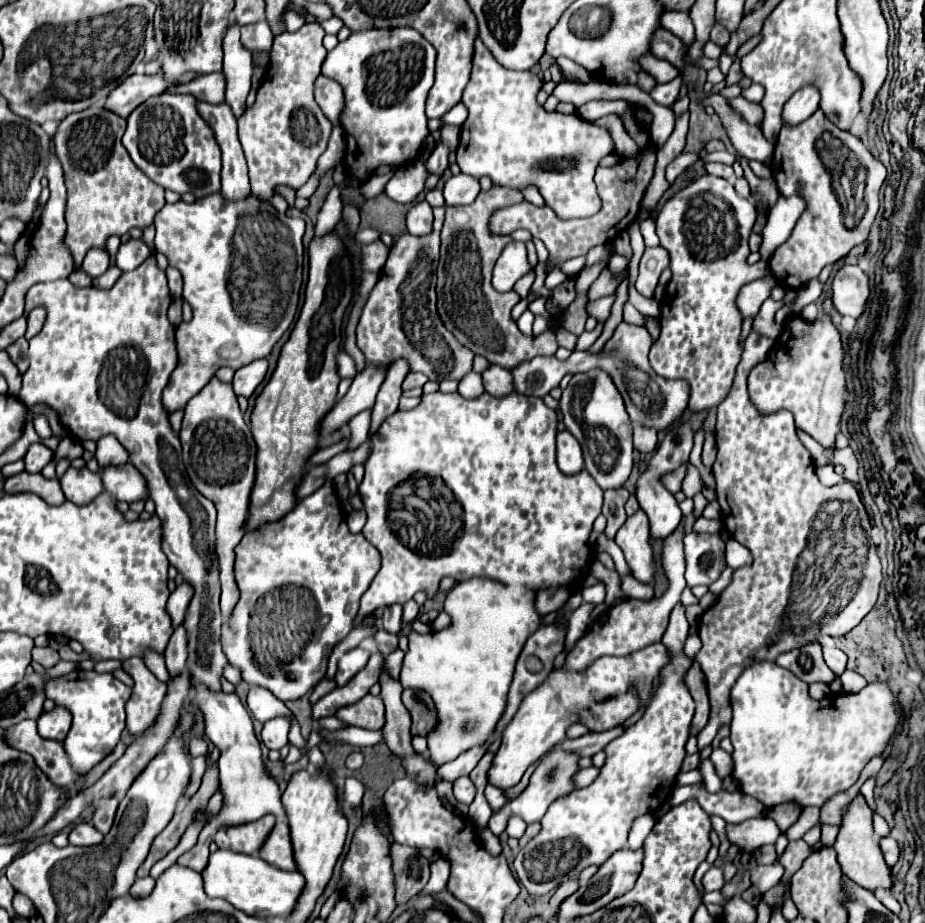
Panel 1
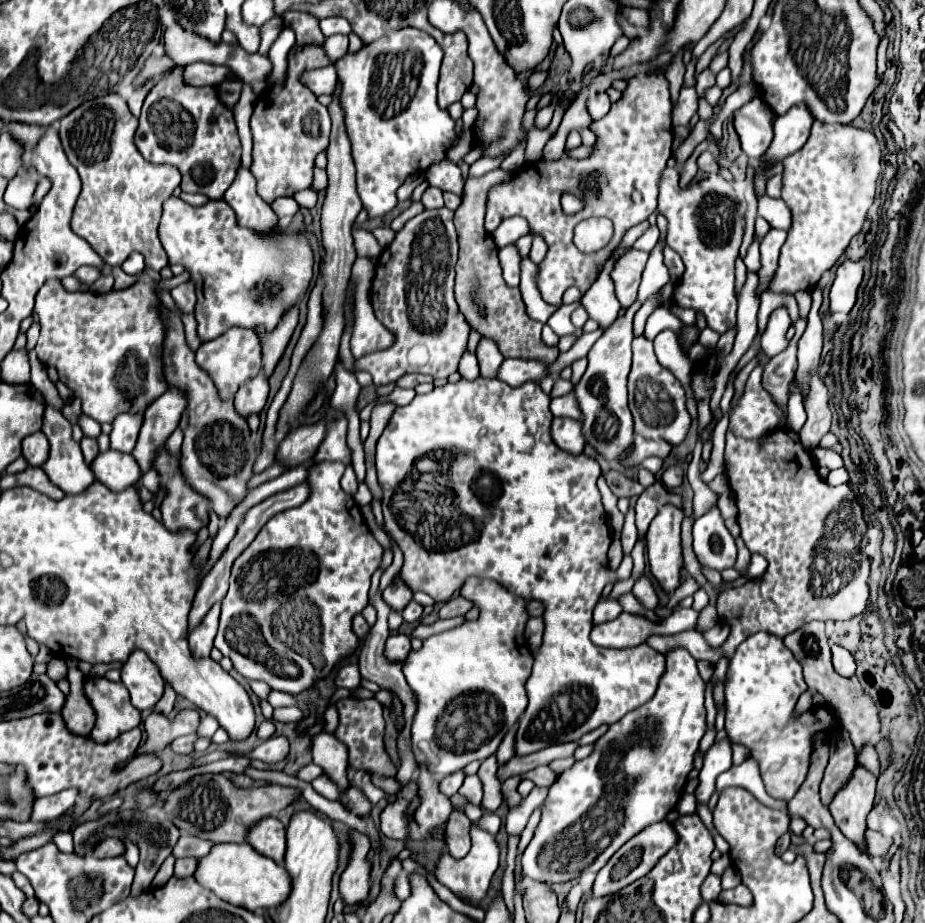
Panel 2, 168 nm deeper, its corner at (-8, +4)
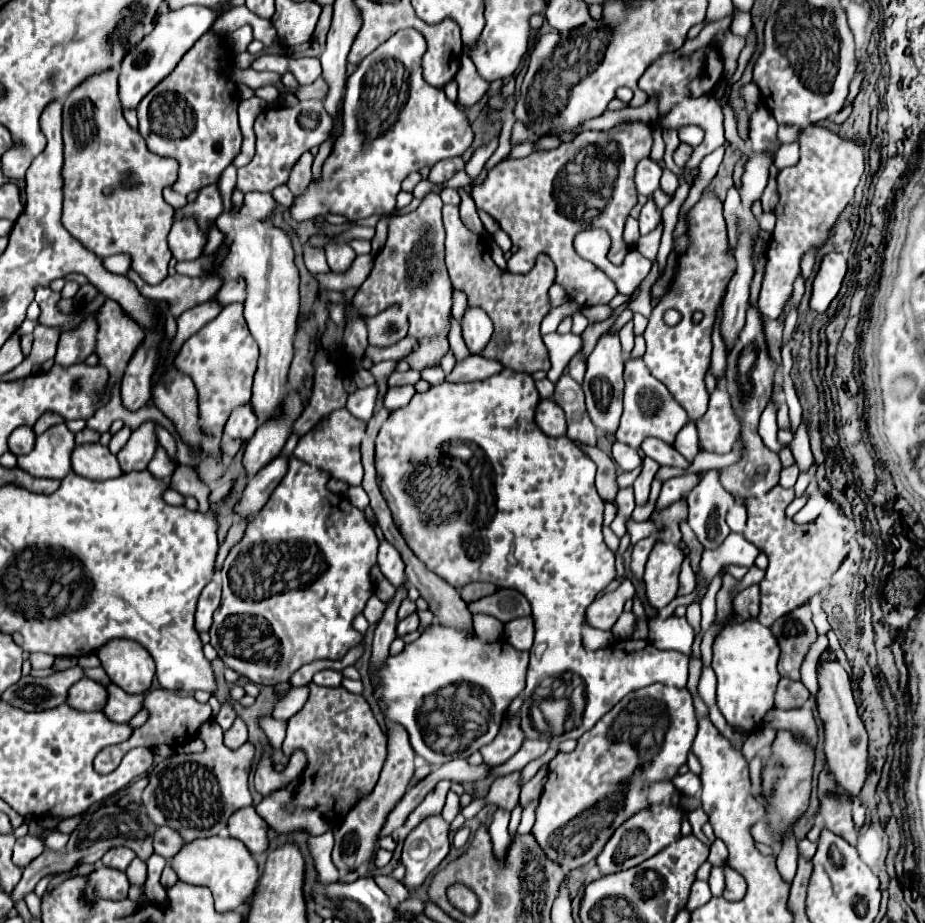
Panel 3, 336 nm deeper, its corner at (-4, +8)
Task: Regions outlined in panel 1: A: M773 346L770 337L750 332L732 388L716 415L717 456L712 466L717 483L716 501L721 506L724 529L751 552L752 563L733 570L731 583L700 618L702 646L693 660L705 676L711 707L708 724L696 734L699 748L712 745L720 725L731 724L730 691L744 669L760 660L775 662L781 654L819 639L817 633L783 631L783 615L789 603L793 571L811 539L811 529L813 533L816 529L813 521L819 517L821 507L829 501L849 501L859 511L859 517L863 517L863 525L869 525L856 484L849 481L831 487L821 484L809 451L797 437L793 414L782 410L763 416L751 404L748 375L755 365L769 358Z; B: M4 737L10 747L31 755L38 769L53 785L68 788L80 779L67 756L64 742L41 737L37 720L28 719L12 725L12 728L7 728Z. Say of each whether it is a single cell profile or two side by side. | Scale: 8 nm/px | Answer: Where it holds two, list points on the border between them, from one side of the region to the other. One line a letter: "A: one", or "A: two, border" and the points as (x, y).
A: one
B: one

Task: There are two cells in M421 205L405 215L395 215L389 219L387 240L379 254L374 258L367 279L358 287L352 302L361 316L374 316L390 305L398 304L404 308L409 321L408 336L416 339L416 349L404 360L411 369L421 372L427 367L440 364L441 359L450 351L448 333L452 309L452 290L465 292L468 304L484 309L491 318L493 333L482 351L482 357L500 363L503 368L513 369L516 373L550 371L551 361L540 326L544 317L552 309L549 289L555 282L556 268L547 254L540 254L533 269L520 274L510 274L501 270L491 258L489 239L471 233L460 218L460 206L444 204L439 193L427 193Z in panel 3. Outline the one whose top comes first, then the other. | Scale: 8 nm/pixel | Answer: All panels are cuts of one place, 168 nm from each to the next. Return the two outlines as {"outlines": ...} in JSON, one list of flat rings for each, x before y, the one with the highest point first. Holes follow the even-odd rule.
{"outlines":[[[430,192,422,200,414,211,389,219,385,245,374,258,367,279,352,299,361,316,377,315,393,304,404,308,409,321,408,336,417,342,416,349,404,360,411,369,419,372,439,365,450,351,448,333,454,289,445,265,443,200,439,193]],[[448,203,442,208,443,227,446,233,445,265,455,290,465,292,468,304,484,309,491,318,493,333,482,351,482,357,500,363,516,373,550,371,551,361,540,326,552,309,549,289,555,282,556,268,547,254,540,254,533,269,520,274,501,270,491,258,489,239,471,233,460,218,460,206]]]}

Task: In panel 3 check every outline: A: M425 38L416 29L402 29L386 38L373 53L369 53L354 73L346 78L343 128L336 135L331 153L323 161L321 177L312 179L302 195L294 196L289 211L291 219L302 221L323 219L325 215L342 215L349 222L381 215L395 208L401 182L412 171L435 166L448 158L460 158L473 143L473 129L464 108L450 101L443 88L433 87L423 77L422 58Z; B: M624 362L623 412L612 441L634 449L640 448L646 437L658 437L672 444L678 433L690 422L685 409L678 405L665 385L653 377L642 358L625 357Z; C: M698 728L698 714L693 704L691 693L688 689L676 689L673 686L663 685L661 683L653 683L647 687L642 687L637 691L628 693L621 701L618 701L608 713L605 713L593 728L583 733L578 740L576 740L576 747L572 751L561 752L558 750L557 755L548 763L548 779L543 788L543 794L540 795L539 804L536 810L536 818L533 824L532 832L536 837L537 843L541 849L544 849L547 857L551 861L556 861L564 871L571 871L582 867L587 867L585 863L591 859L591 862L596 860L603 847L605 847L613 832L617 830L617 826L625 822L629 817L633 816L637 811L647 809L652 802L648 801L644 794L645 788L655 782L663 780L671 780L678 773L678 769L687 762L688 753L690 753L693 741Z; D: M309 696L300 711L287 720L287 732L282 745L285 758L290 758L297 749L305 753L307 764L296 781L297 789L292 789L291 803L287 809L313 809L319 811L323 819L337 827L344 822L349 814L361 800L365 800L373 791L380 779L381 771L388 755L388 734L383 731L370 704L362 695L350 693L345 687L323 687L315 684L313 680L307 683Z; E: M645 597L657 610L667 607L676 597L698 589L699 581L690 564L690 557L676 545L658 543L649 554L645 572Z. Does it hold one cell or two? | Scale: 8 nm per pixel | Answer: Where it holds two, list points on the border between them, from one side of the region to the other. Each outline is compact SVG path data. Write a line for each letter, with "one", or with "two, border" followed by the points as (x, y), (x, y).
A: one
B: one
C: one
D: one
E: two, border (684, 555), (678, 570), (676, 596)

